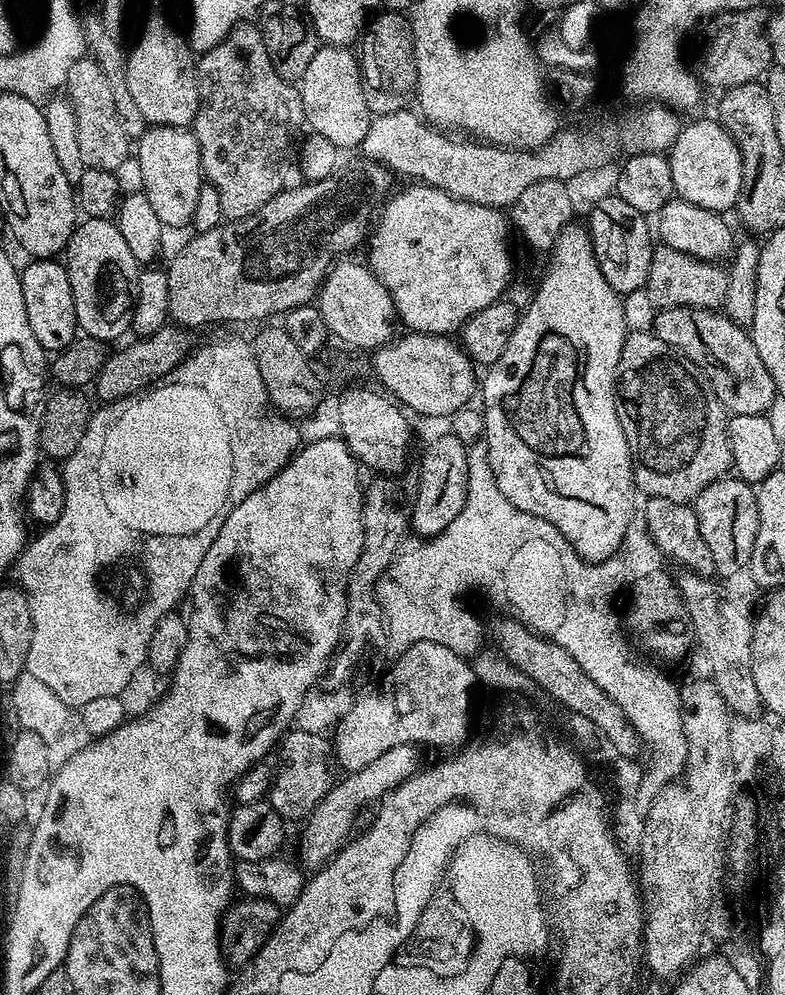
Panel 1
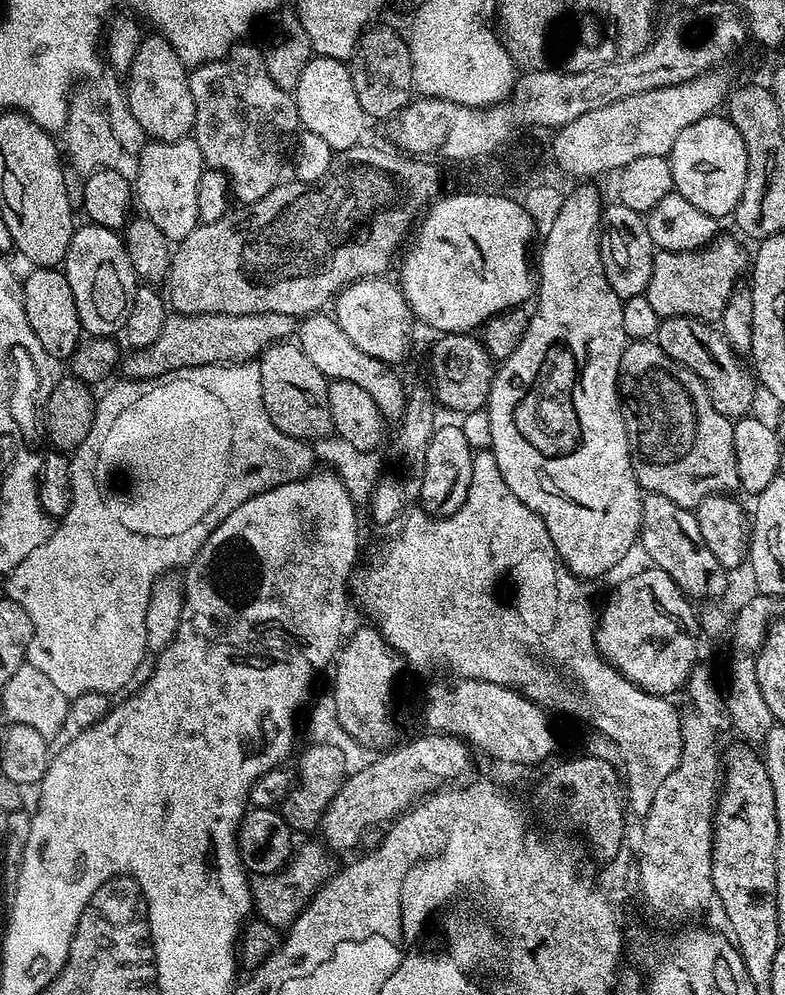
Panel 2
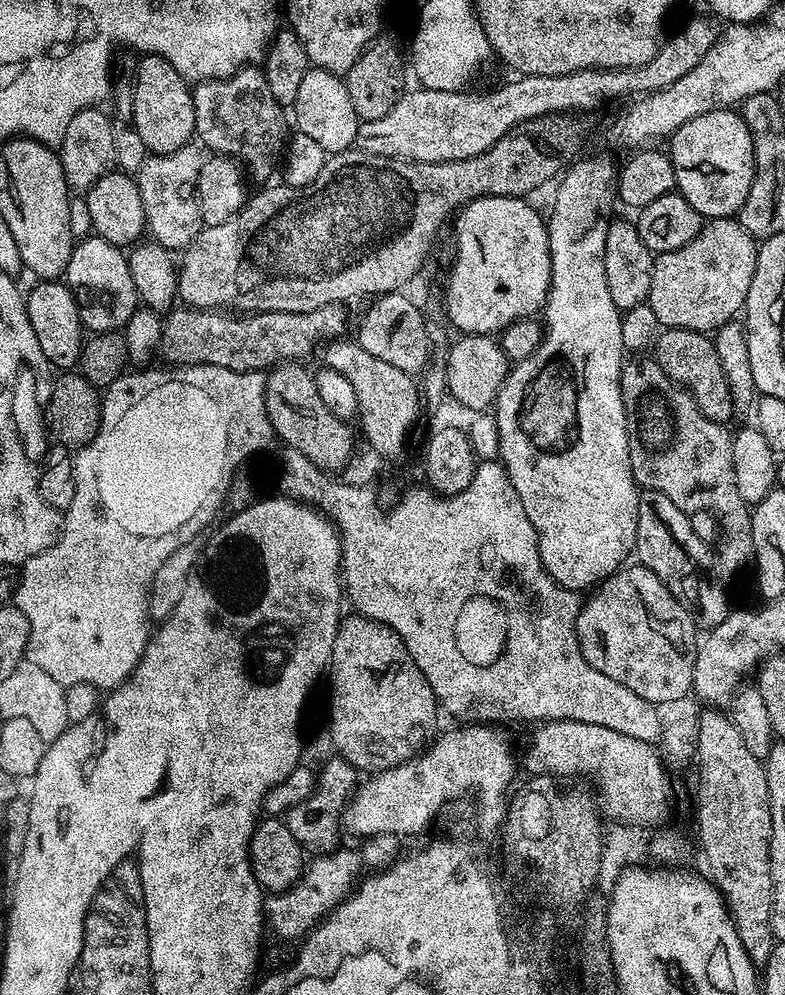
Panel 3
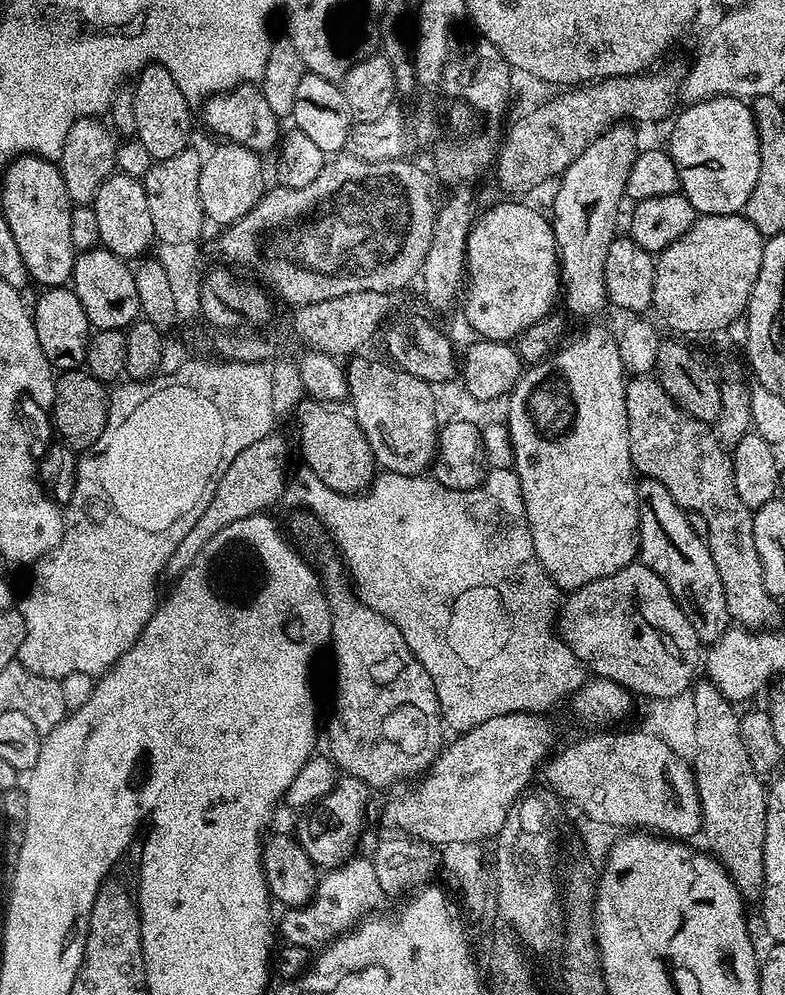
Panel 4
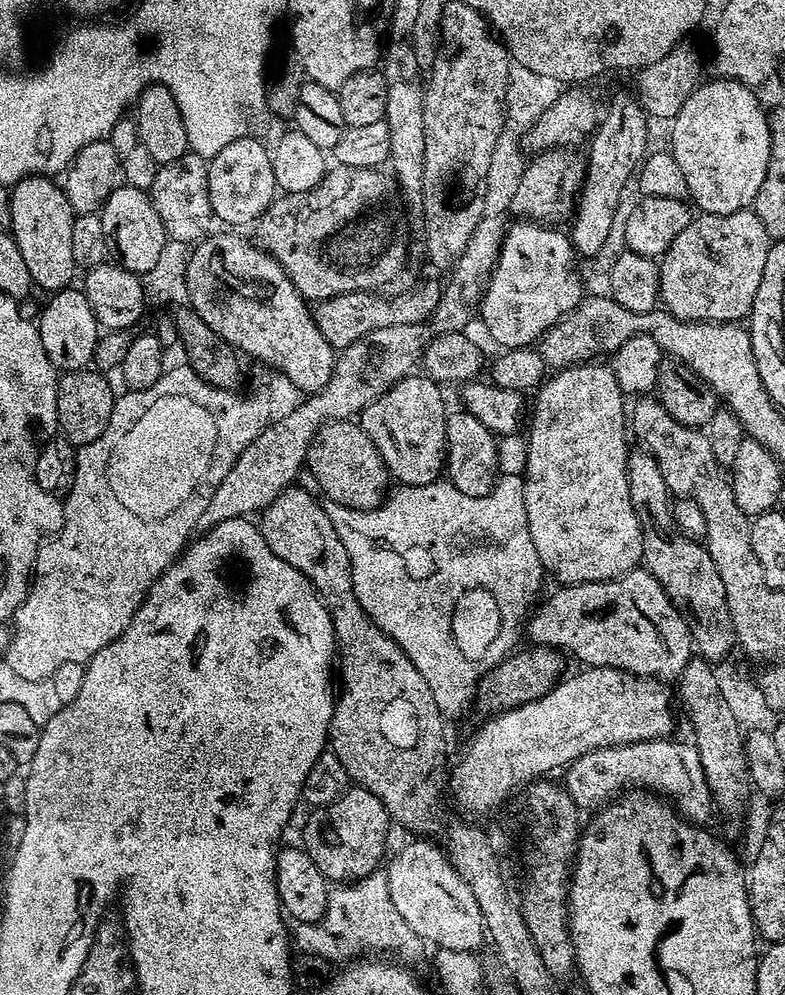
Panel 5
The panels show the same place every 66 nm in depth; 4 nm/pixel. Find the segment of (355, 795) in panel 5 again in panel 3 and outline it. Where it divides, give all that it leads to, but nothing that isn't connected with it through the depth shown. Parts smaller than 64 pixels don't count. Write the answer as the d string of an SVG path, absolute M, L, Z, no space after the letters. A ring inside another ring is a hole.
M332 754L321 768L319 766L316 787L310 796L286 813L286 823L290 833L294 834L297 842L309 853L310 851L312 854L334 852L341 843L342 817L348 801L358 787L356 776L358 777L358 770L353 764L346 762L338 754Z

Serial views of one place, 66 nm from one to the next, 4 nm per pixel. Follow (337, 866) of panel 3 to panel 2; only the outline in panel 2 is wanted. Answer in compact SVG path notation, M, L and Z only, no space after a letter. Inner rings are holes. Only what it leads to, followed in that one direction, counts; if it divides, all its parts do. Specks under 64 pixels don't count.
M319 843L317 844L304 844L301 848L299 845L280 871L256 874L251 877L250 887L255 911L259 919L266 921L277 930L291 928L293 922L299 918L300 911L312 901L312 895L327 882L334 871L331 860L333 857Z

